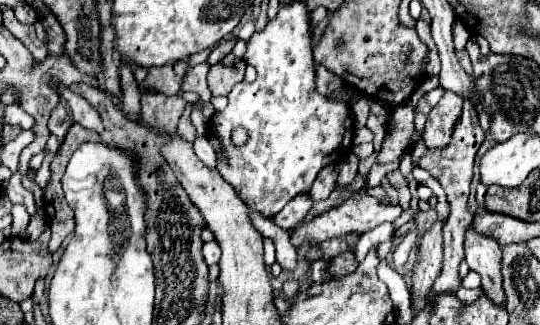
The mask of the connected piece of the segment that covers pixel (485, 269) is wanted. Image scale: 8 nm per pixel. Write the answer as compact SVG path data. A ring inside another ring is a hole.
M472 226L466 230L466 262L472 272L478 272L482 278L482 290L496 302L496 306L506 308L506 294L502 290L502 250L496 240L480 236Z

